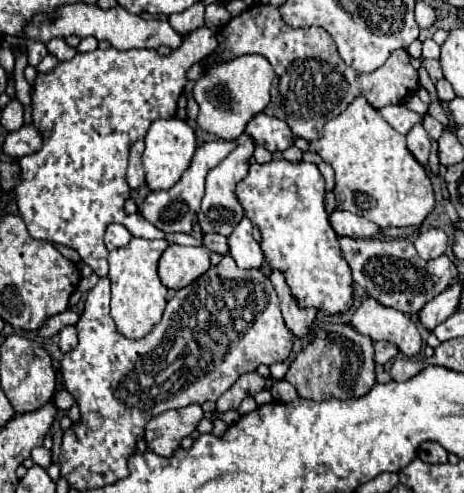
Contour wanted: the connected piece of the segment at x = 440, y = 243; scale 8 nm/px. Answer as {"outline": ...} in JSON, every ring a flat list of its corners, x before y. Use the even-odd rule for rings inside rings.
{"outline":[[427,229,415,239,415,249,421,259,431,261,445,253,447,249,447,235,441,229]]}

